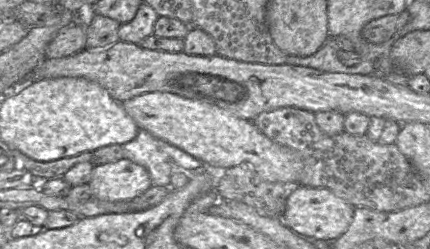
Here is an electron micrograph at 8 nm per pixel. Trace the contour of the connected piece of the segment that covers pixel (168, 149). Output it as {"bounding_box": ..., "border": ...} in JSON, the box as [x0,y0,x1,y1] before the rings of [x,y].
{"bounding_box":[121,129,204,186],"border":[[[139,129],[137,136],[132,141],[121,146],[123,149],[123,157],[143,166],[150,175],[152,185],[155,186],[170,186],[172,162],[182,167],[187,173],[202,170],[202,166],[204,166],[202,161],[176,146],[154,137],[146,130]]]}

